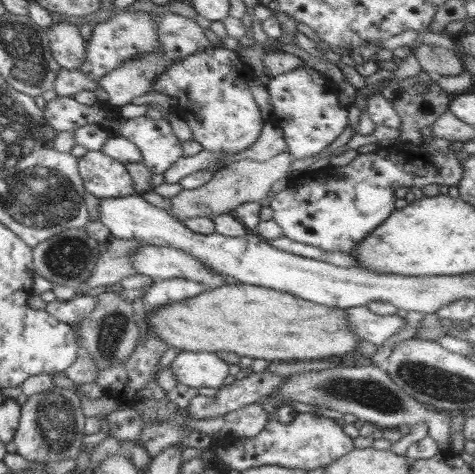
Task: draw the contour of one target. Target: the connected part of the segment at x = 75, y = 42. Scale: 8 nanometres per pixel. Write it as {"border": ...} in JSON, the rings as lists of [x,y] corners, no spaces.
{"border":[[[60,22],[47,32],[53,58],[62,68],[75,70],[85,64],[87,42],[82,40],[77,26]]]}

